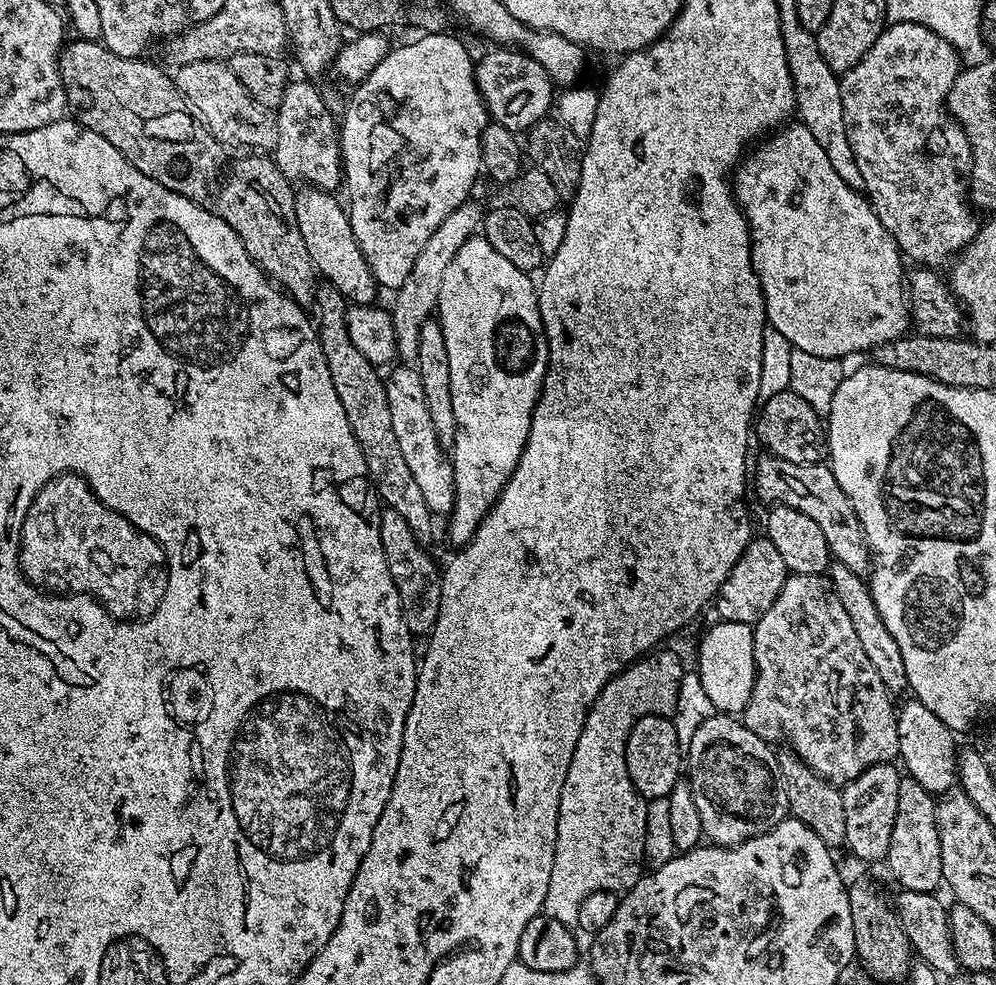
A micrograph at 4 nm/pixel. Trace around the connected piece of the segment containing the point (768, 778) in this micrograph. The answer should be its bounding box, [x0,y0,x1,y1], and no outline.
[686,715,789,845]

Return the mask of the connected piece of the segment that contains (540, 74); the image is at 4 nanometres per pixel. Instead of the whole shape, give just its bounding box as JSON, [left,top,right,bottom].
[475,46,554,134]

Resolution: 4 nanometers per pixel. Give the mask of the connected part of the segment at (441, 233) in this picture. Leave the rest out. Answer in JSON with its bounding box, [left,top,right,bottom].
[390,198,482,362]

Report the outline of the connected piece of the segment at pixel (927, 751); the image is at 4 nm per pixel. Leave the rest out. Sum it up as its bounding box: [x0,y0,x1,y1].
[896,699,958,796]

